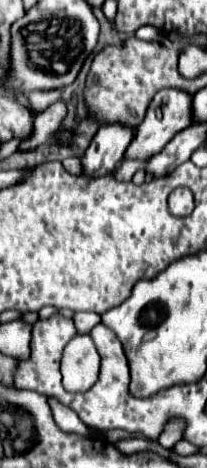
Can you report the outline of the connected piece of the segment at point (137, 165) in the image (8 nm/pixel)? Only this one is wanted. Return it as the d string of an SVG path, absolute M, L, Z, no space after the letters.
M147 160L145 162L123 162L121 168L115 172L115 178L121 180L121 182L123 180L129 182L133 178L133 174L139 172L139 170L145 170L145 166L147 166Z

